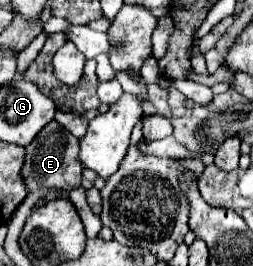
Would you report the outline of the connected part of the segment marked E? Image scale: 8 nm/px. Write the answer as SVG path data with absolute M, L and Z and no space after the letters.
M50 122L34 142L26 146L26 162L22 168L24 180L28 190L38 190L38 188L60 188L60 190L74 190L82 182L82 166L78 160L80 152L80 140L72 136L64 126L58 122Z

